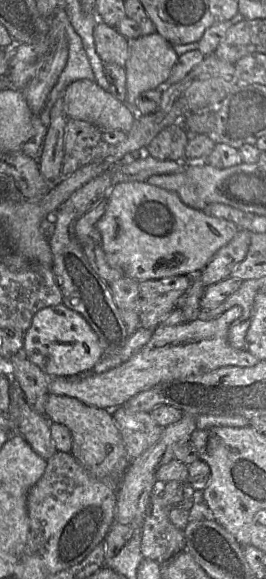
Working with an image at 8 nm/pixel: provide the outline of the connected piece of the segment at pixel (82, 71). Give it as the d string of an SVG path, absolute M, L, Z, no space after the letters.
M67 24L65 28L69 44L68 60L59 76L58 82L50 92L46 106L38 114L39 118L46 126L49 124L51 108L56 100L63 95L68 85L81 79L95 81L95 76L81 37L74 31L71 24Z

